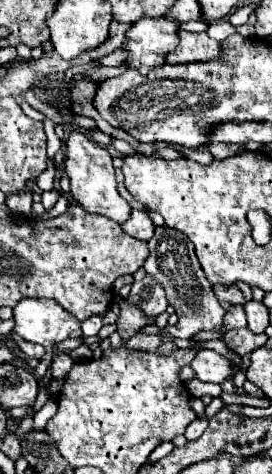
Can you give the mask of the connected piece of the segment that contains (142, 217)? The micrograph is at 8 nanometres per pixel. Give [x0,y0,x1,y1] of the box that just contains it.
[122,210,154,242]

